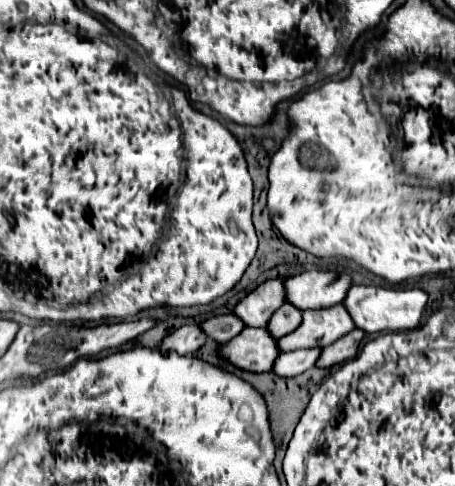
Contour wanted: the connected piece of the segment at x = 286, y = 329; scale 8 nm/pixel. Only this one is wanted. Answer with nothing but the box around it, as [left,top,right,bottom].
[266,305,302,339]

